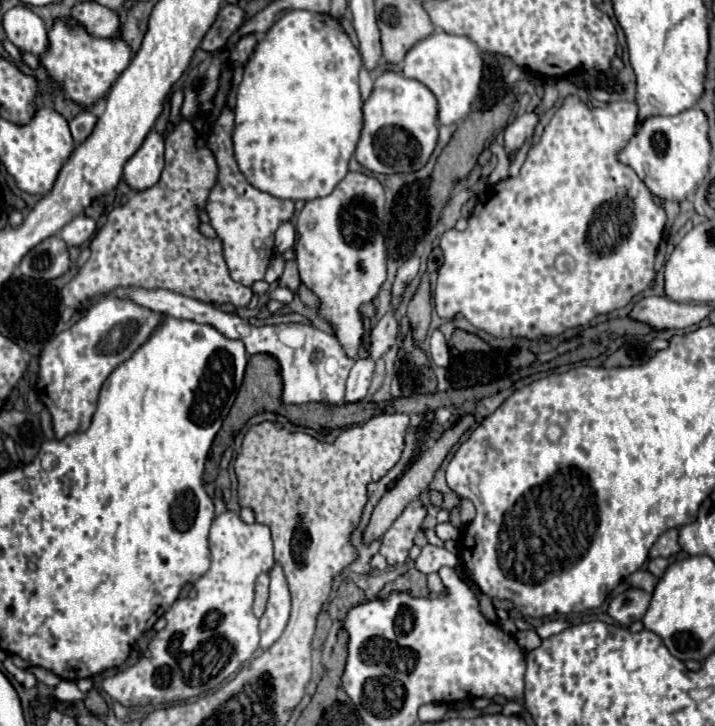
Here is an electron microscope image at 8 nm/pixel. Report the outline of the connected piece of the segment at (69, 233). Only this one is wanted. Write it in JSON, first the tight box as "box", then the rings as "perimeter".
{"box":[59,216,97,246],"perimeter":[[[77,216],[59,232],[59,236],[65,240],[67,246],[81,246],[91,240],[95,230],[97,230],[97,224],[91,218]]]}

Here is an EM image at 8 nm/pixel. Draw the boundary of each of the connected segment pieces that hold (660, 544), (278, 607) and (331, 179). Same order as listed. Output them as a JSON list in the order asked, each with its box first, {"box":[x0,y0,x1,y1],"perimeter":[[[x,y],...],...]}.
[{"box":[649,528,681,558],"perimeter":[[[673,528],[673,530],[667,530],[651,548],[649,552],[649,558],[657,558],[657,556],[663,556],[663,558],[669,558],[673,554],[677,554],[681,550],[679,546],[679,530]]]},{"box":[259,564,291,650],"perimeter":[[[279,564],[269,572],[271,578],[271,588],[269,588],[269,602],[263,618],[259,620],[259,632],[261,632],[261,648],[267,650],[271,648],[279,636],[283,634],[287,620],[289,620],[289,610],[291,610],[291,600],[289,600],[289,588],[283,576],[283,570]]]},{"box":[233,12,363,200],"perimeter":[[[287,12],[281,20],[269,28],[263,40],[259,40],[253,56],[245,64],[243,80],[237,88],[237,106],[235,106],[235,130],[233,130],[233,144],[235,144],[235,160],[239,164],[239,170],[247,178],[247,182],[275,198],[287,198],[287,200],[315,200],[321,196],[329,196],[333,188],[345,178],[349,172],[349,158],[355,154],[357,140],[363,126],[363,110],[361,110],[361,94],[359,94],[359,70],[361,70],[361,56],[357,48],[351,44],[349,36],[341,28],[339,20],[335,20],[329,14],[317,14],[317,12]]]}]

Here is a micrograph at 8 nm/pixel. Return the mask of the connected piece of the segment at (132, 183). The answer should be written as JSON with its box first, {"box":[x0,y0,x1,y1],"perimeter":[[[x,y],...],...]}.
{"box":[123,130,165,192],"perimeter":[[[151,130],[143,146],[127,160],[123,170],[123,180],[135,192],[147,190],[159,182],[163,166],[165,166],[163,136]]]}

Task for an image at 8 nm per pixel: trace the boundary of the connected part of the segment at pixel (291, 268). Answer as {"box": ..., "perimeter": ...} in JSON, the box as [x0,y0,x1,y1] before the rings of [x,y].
{"box":[279,260,299,292],"perimeter":[[[289,260],[289,262],[285,264],[285,272],[283,272],[283,276],[279,278],[279,284],[283,284],[283,286],[291,288],[293,292],[297,292],[297,288],[299,288],[299,274],[297,274],[297,264],[295,264],[295,260]]]}

